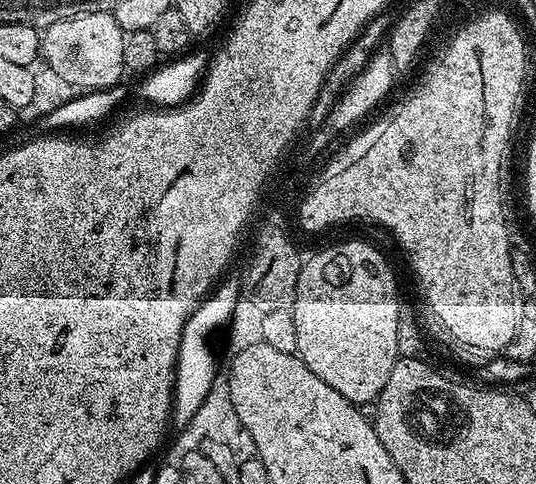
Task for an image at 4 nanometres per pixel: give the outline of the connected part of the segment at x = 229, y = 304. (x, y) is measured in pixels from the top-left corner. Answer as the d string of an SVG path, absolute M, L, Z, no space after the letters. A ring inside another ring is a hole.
M229 278L215 284L184 326L180 338L178 365L174 368L172 420L175 425L178 423L180 426L187 426L192 422L193 415L203 405L212 387L213 379L220 371L218 356L214 353L214 343L217 342L218 335L222 336L230 327L230 316L240 297L239 285L235 281L234 284Z

